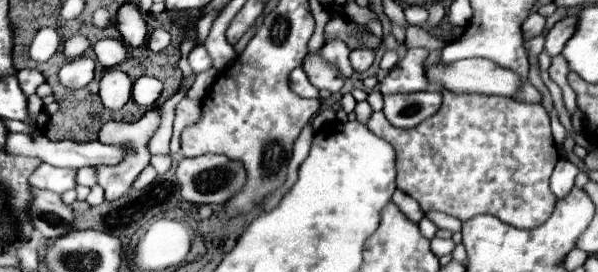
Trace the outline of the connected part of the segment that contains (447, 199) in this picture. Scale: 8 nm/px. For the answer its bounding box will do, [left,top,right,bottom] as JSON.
[367,89,559,229]

